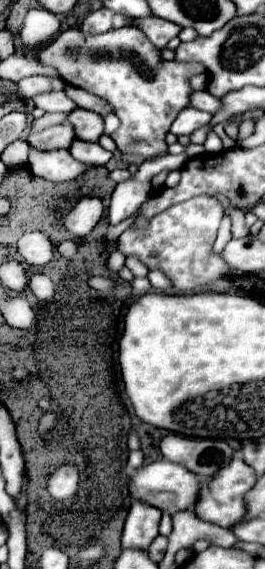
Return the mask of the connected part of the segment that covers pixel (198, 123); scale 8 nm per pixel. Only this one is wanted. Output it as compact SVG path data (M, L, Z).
M187 106L187 110L181 110L179 116L175 118L175 122L173 122L173 126L171 126L171 132L177 134L177 136L181 136L181 134L191 134L191 132L195 132L197 128L209 124L211 118L213 118L213 114Z

